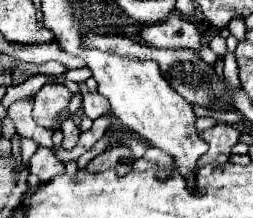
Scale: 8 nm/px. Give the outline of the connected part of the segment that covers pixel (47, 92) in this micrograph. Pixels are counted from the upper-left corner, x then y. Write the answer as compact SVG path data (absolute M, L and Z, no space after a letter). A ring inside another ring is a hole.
M45 84L33 98L35 114L33 120L41 126L53 126L57 114L69 108L71 92L63 84Z

